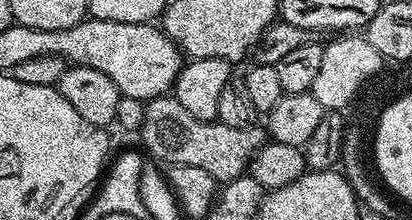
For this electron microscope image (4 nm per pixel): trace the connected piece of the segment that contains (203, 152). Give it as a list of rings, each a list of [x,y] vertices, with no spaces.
[[[166,94],[145,104],[139,137],[145,143],[144,151],[149,156],[153,155],[154,161],[166,160],[169,166],[199,166],[199,170],[207,170],[207,174],[218,182],[228,182],[246,175],[251,158],[255,158],[258,150],[266,144],[266,129],[257,127],[236,128],[220,122],[200,120],[179,106],[172,94]]]

